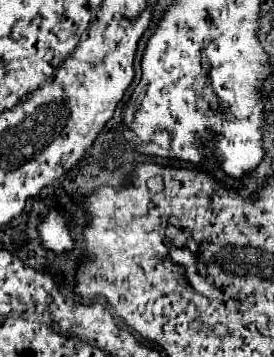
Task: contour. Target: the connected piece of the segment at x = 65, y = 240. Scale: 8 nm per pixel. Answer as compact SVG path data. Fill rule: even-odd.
M57 208L51 209L50 215L40 225L44 247L54 253L72 249L72 237L70 237L68 226L70 226L70 217L63 216Z

